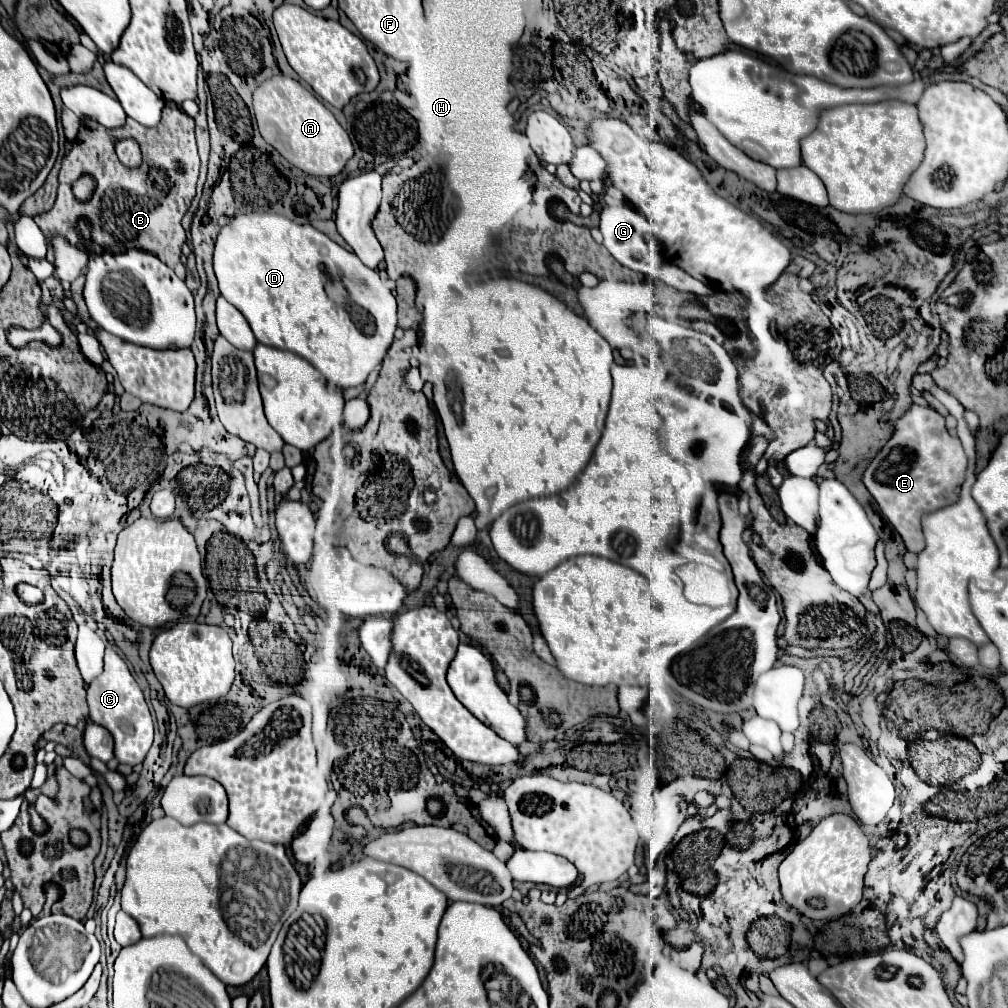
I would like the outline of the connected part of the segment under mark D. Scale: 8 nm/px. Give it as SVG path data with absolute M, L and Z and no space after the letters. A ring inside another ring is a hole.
M243 213L227 223L217 235L215 275L219 281L221 295L233 303L249 321L259 343L297 353L319 369L327 381L339 387L363 385L367 375L383 363L397 329L397 299L391 289L383 283L377 269L369 269L353 253L331 241L325 233L311 225L297 225L283 215L275 213ZM337 277L347 291L343 305L335 303L327 289L325 279ZM347 305L357 305L363 311L347 311ZM371 315L371 335L363 333L363 321Z

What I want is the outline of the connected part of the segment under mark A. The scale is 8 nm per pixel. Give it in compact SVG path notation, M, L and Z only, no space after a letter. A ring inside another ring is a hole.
M275 75L261 83L253 93L253 109L263 139L291 165L309 175L335 177L353 157L353 143L335 115L307 87L291 77Z

